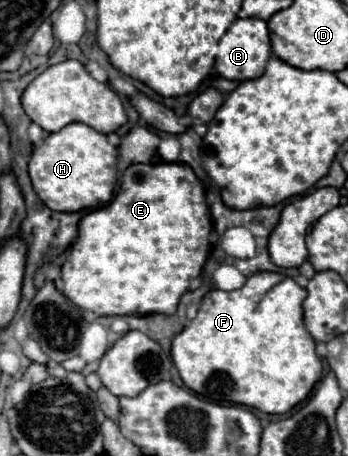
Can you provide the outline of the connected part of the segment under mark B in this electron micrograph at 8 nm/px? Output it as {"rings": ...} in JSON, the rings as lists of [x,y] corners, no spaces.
{"rings":[[[236,19],[218,43],[218,55],[216,55],[214,67],[224,79],[234,79],[234,81],[258,79],[264,73],[270,57],[272,57],[272,43],[270,43],[270,31],[268,31],[266,21]]]}

